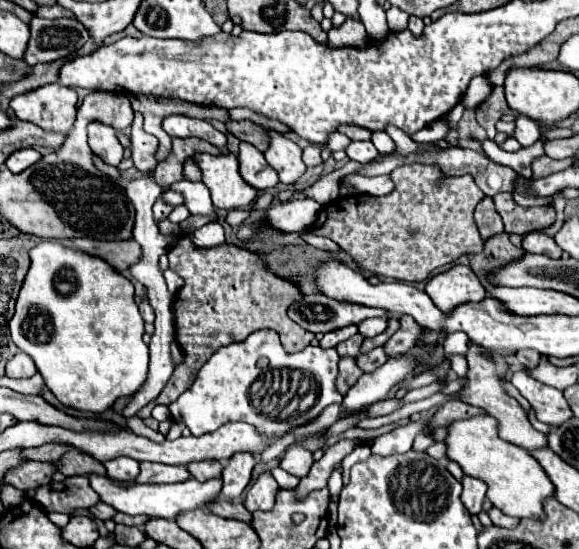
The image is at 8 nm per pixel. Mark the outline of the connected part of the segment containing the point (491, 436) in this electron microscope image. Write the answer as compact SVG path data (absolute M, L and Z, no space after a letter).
M476 415L454 421L448 427L446 457L460 465L464 475L476 477L488 485L486 497L494 507L512 517L544 517L542 503L554 495L554 485L548 481L544 469L530 457L528 451L498 437L498 423L490 415Z

